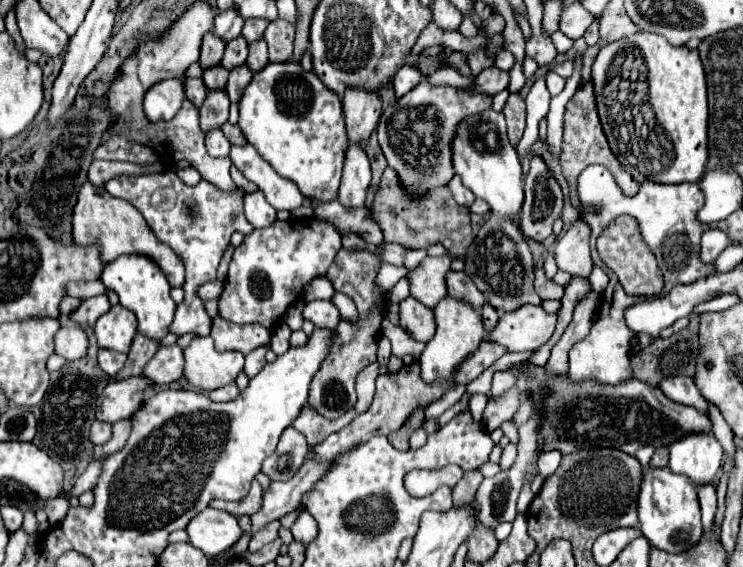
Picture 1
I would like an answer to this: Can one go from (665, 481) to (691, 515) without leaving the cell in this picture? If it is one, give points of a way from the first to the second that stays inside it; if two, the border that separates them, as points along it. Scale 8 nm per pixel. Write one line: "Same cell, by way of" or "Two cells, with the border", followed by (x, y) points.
Same cell, by way of (676, 499)

